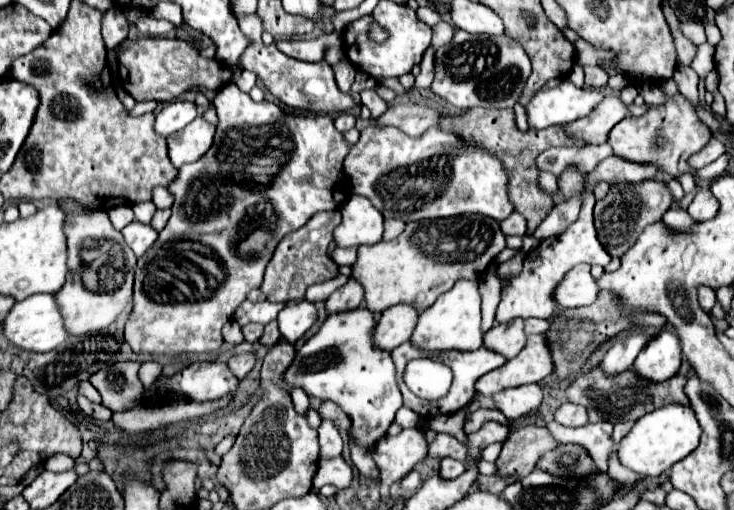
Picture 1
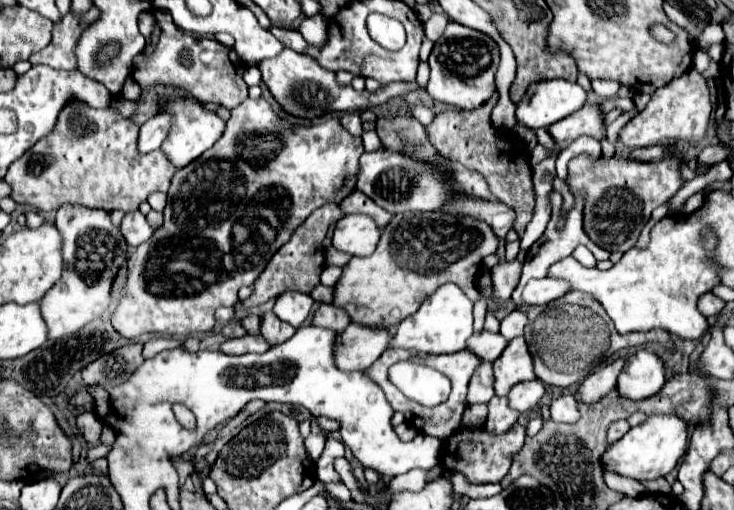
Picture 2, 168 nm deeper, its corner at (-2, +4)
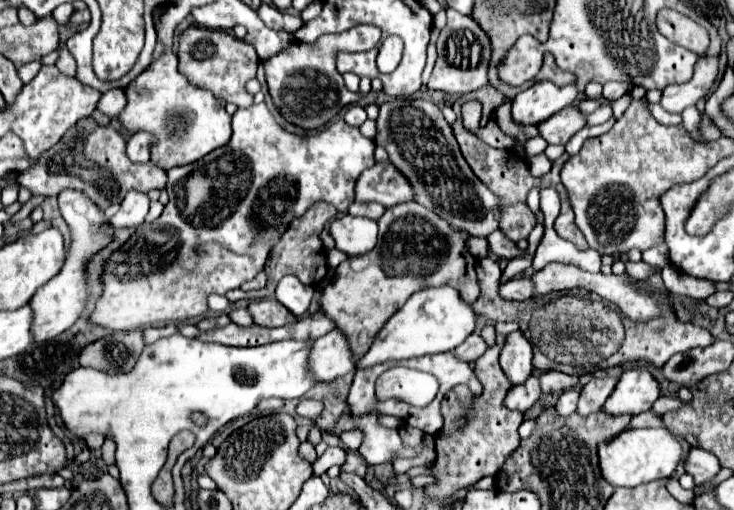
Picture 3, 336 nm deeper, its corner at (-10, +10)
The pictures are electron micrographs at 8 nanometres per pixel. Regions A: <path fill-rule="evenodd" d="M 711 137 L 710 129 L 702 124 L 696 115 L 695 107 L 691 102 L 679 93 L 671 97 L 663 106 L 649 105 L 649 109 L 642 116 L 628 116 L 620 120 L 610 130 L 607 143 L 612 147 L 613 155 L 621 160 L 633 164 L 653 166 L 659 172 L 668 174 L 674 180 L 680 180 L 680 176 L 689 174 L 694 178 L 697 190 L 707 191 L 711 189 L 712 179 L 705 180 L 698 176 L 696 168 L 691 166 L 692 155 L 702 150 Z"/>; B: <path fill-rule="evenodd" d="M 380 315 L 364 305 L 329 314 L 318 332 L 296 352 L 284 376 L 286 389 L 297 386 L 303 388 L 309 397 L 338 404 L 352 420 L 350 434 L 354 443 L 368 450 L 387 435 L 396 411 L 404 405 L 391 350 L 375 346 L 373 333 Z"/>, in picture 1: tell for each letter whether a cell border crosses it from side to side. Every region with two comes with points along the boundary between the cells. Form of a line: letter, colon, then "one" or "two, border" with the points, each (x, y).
A: one
B: one

